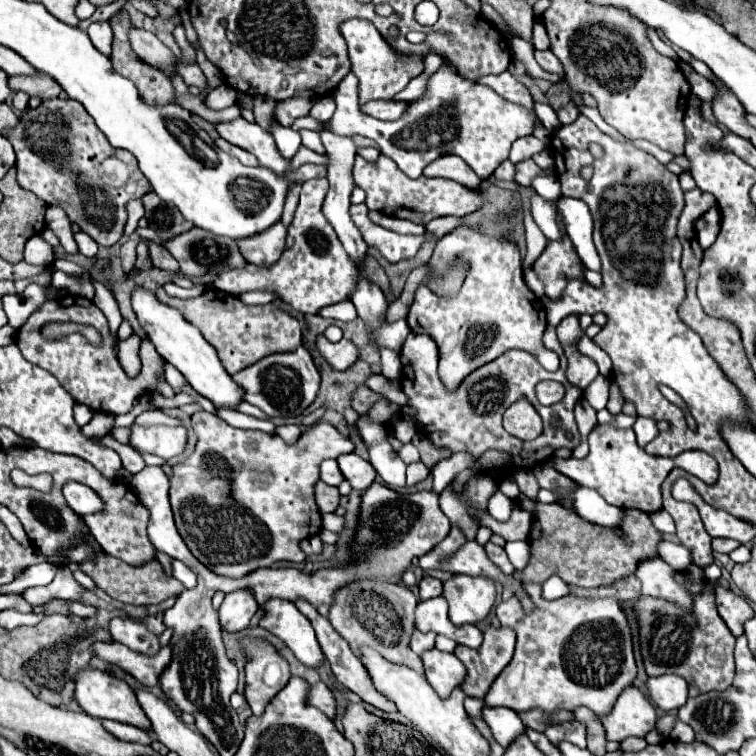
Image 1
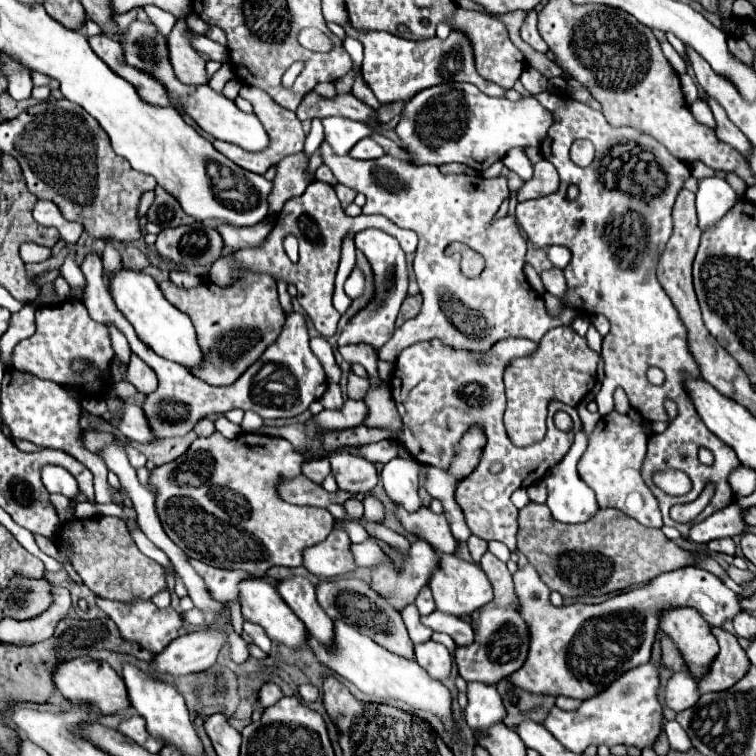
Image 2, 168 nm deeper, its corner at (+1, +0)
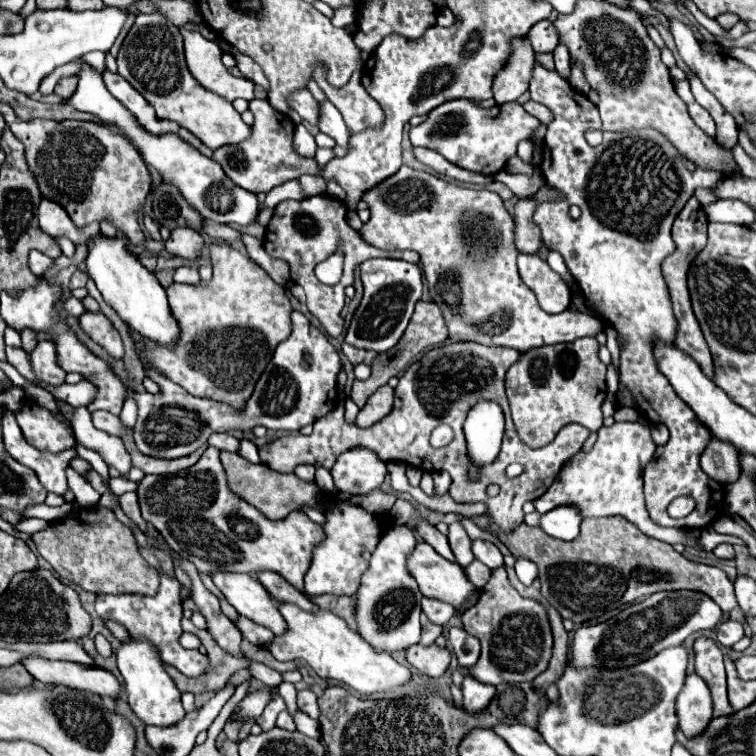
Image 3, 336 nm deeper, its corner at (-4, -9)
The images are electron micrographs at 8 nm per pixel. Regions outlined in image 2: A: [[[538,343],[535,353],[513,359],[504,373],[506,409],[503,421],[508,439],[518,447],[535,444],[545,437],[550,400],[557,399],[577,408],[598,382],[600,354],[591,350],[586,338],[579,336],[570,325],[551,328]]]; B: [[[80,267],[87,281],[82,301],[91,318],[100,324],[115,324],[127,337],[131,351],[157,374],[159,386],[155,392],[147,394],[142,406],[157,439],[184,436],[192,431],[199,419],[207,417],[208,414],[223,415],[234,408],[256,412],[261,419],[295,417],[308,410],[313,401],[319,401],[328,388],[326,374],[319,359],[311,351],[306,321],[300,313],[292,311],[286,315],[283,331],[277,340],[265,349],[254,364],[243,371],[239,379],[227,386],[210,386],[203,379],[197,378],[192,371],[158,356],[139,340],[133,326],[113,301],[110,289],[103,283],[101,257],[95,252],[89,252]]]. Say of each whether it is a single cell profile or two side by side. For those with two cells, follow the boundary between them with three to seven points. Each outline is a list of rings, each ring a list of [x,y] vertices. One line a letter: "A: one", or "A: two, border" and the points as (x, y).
A: one
B: one

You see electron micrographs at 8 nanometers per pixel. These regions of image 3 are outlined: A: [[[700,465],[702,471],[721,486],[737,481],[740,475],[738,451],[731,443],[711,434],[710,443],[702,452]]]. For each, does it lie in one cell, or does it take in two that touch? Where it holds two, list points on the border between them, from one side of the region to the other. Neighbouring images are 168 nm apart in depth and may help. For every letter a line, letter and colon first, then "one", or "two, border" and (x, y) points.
A: one

